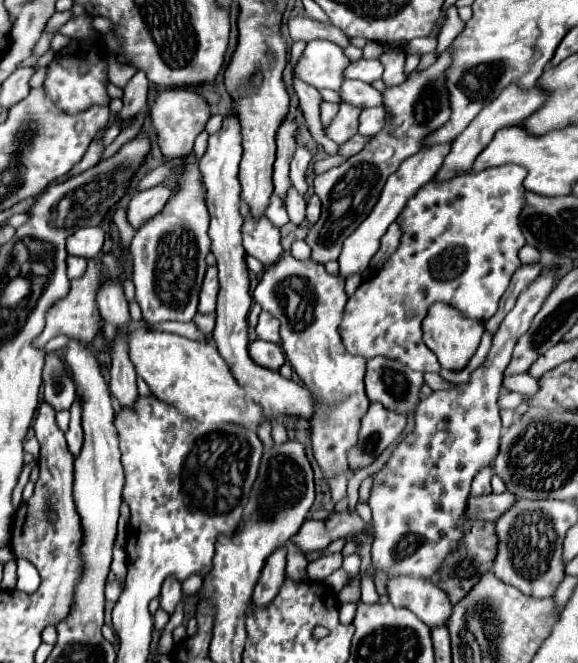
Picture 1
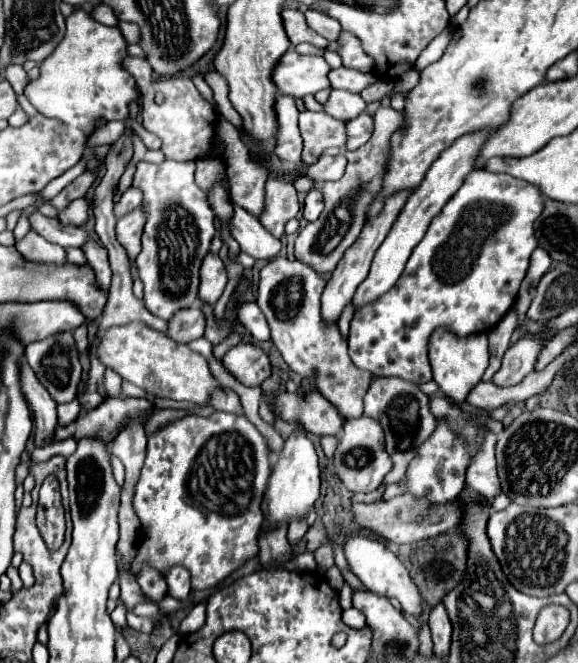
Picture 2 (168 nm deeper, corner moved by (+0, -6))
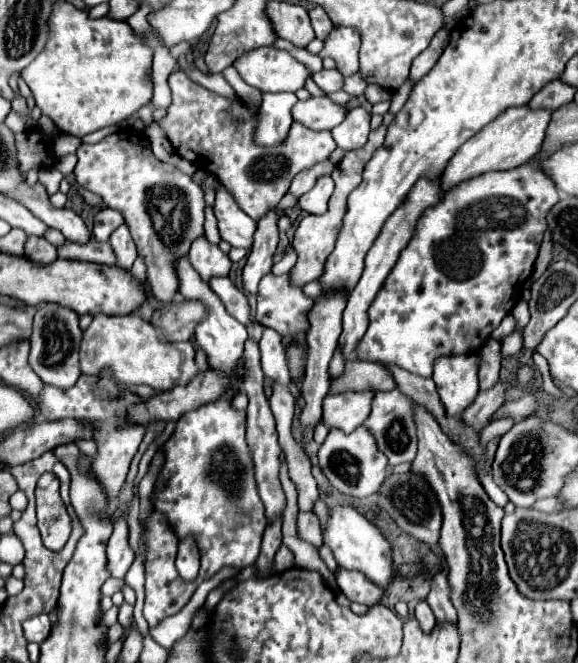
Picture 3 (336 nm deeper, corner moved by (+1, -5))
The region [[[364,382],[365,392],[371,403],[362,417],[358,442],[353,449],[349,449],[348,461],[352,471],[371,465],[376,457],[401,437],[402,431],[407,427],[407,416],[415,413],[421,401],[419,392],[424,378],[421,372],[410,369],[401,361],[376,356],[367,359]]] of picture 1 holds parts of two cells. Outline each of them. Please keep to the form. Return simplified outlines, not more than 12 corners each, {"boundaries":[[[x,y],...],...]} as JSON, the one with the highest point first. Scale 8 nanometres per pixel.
{"boundaries":[[[367,359],[365,392],[415,413],[423,374],[398,360]],[[371,402],[358,442],[352,471],[371,465],[401,437],[407,416]]]}

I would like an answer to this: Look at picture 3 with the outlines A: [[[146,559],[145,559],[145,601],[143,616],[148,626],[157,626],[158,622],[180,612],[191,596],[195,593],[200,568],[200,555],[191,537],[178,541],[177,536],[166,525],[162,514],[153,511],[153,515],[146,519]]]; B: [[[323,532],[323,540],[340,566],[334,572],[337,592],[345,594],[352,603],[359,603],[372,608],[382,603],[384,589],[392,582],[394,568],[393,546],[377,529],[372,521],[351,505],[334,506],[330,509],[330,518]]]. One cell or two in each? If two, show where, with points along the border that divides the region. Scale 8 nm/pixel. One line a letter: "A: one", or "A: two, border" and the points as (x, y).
A: two, border (179, 541), (174, 559), (176, 572), (185, 581), (197, 579)
B: two, border (340, 568), (360, 571), (370, 581), (383, 589)

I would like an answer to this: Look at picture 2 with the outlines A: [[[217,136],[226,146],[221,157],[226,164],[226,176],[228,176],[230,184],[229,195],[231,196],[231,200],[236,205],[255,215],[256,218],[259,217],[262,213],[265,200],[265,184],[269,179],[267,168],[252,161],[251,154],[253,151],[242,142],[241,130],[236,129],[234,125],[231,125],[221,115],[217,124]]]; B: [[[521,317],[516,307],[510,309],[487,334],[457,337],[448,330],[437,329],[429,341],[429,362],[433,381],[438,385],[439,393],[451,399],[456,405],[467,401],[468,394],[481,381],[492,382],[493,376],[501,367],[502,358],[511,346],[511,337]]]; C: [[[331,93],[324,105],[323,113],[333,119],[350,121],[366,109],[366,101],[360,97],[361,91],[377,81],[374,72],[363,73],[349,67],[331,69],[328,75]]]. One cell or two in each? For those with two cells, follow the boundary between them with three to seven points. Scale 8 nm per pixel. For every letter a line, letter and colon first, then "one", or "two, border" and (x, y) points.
A: one
B: two, border (487, 334), (488, 363), (481, 374), (481, 380)
C: two, border (331, 90), (335, 88), (358, 93)

